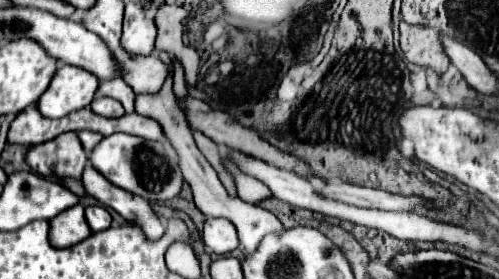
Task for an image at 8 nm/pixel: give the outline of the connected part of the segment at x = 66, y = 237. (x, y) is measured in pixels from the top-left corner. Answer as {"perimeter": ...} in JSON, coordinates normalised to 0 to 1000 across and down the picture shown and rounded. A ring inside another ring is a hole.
{"perimeter":[[[162,731],[98,789],[98,867],[110,889],[138,889],[178,846],[182,846],[182,824],[178,824],[178,803],[170,796]]]}

